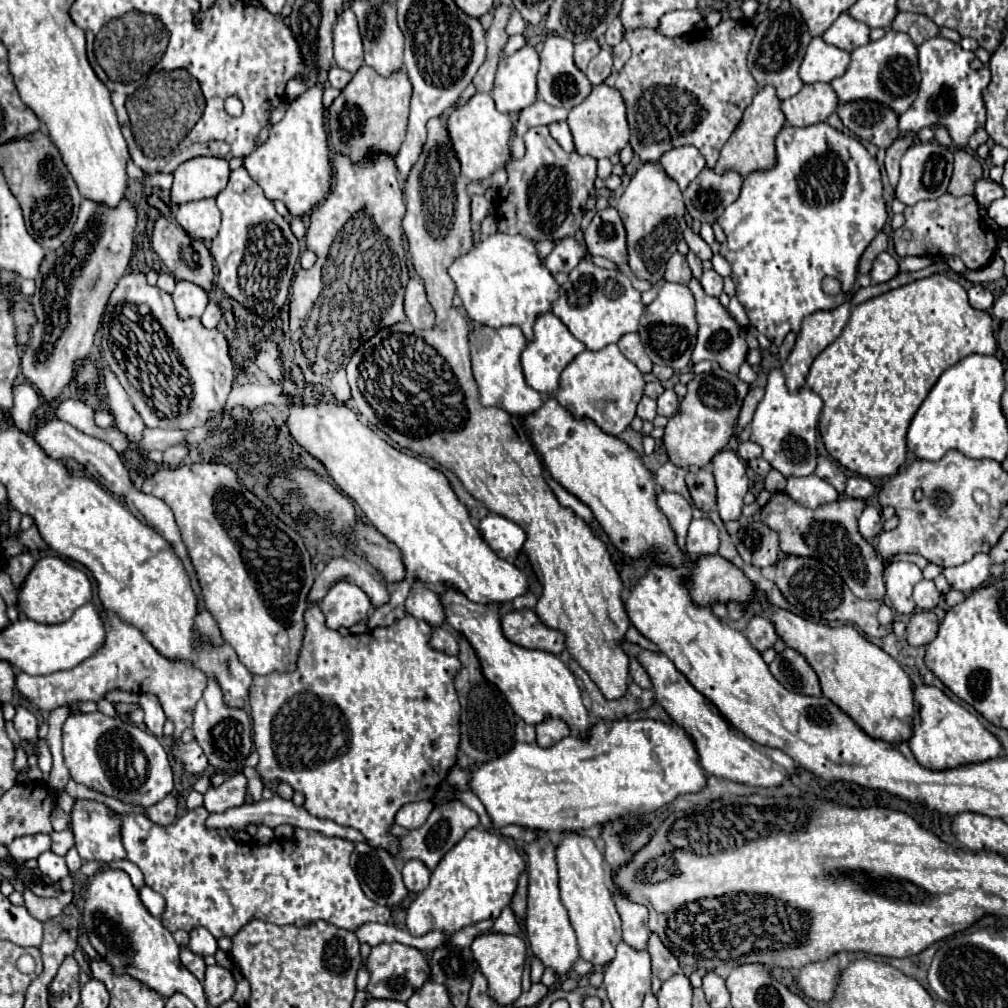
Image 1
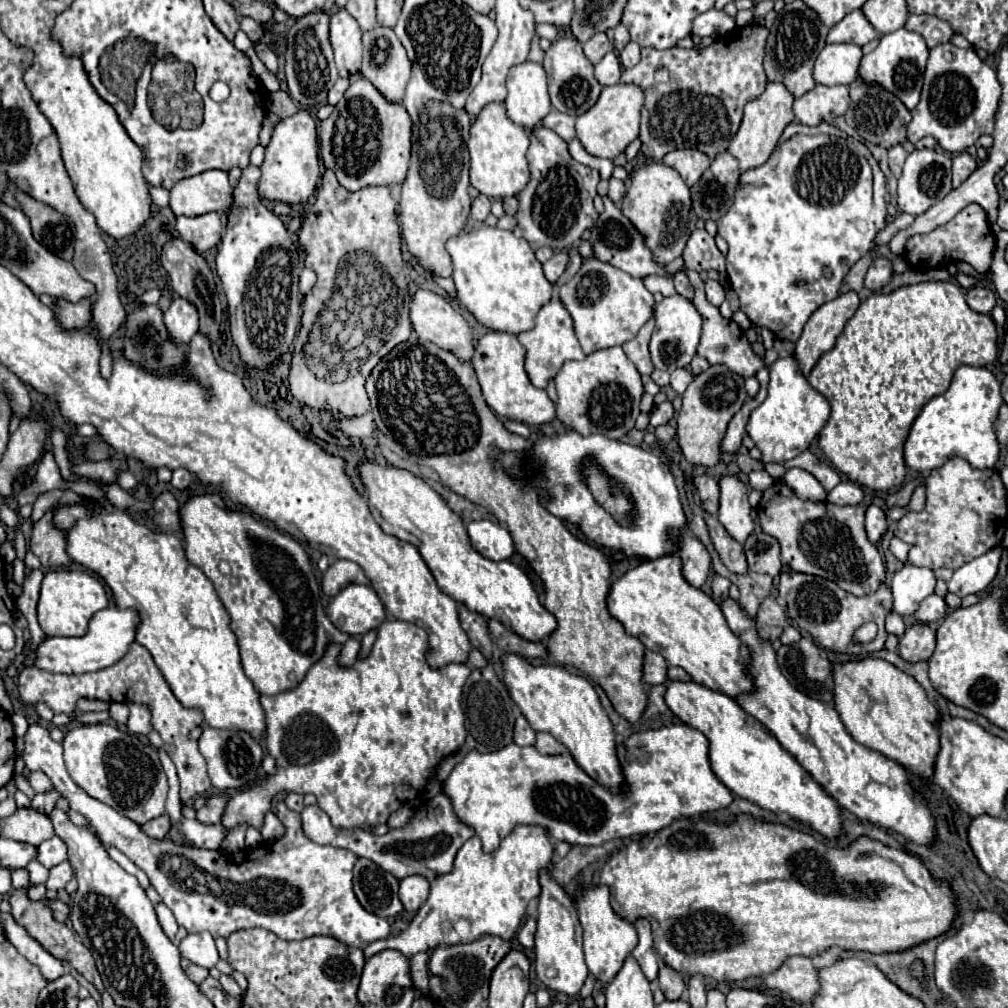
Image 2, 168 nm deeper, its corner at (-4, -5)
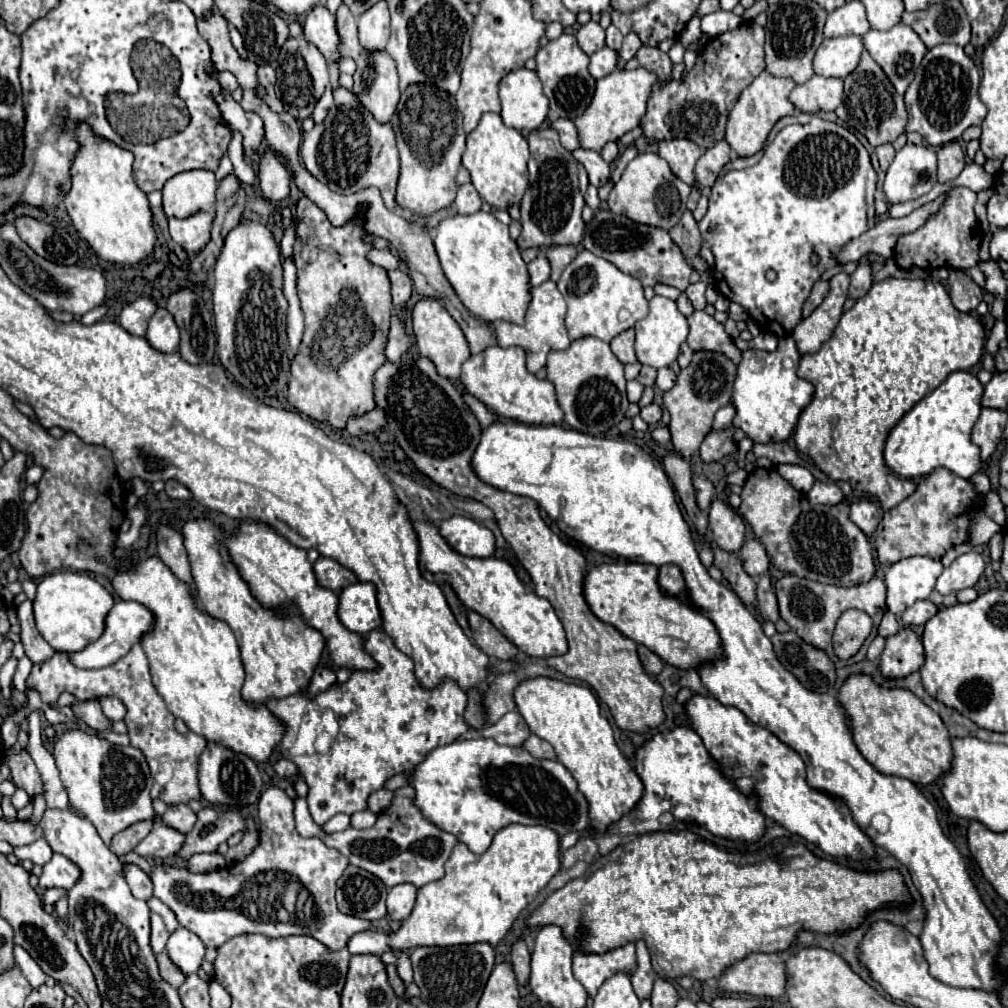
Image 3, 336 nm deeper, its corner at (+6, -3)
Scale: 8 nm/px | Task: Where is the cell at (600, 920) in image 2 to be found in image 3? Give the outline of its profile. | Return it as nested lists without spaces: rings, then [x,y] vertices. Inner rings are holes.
[[[628,943],[624,947],[612,949],[604,955],[586,955],[578,949],[574,951],[574,977],[584,985],[590,997],[596,995],[600,985],[616,973],[632,975],[636,969],[636,947]]]

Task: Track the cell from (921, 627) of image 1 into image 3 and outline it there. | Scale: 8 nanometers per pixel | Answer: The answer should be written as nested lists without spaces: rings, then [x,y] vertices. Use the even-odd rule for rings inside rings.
[[[910,627],[886,637],[886,647],[880,655],[880,673],[884,679],[904,679],[918,671],[922,663],[924,647]]]

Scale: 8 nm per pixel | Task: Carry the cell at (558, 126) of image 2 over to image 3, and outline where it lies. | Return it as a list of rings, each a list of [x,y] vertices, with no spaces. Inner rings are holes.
[[[558,119],[558,121],[552,123],[552,127],[558,131],[558,135],[560,135],[560,143],[562,143],[568,151],[574,151],[574,149],[580,147],[576,125],[574,125],[570,119]]]

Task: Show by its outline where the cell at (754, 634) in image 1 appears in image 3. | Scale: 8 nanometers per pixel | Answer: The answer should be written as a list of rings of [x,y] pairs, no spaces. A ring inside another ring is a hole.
[[[762,575],[758,579],[758,609],[760,609],[760,615],[768,621],[778,621],[780,619],[780,613],[778,613],[778,601],[776,601],[776,593],[774,593],[774,587],[772,587],[772,581],[770,581],[770,575]]]

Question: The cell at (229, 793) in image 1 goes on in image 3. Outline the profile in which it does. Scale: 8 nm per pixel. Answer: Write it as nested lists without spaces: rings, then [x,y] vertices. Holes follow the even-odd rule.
[[[180,803],[180,805],[170,805],[166,813],[160,815],[160,819],[162,823],[166,823],[166,827],[176,829],[180,833],[188,833],[196,823],[196,813],[188,805]]]

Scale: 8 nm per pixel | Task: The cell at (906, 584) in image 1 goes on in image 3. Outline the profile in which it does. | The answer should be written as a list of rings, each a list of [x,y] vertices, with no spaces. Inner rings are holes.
[[[916,555],[910,559],[900,559],[886,569],[888,599],[886,605],[894,615],[914,605],[920,599],[928,599],[934,591],[936,579],[942,573],[942,563],[926,555]]]

